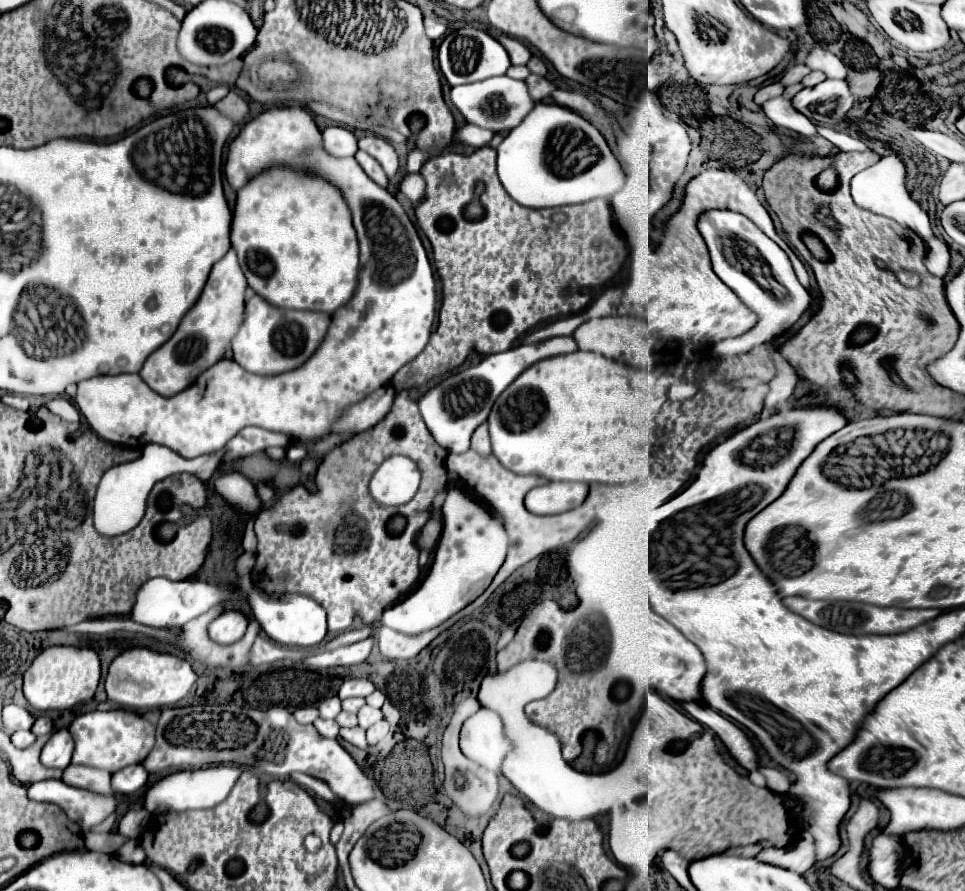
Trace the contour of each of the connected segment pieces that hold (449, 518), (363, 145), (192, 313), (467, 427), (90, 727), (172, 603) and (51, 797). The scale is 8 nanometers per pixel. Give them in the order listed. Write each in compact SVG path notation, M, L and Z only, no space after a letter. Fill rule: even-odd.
M450 489L442 507L442 515L444 529L430 573L414 593L384 611L384 615L388 615L384 617L384 621L388 619L384 625L394 627L398 633L418 635L442 625L460 609L470 605L476 597L480 597L492 583L492 577L498 573L498 567L504 563L508 543L500 543L500 535L492 535L492 515L480 503L472 501L458 489Z
M366 135L366 137L362 137L358 141L358 147L362 151L370 153L382 165L382 169L386 171L388 177L396 175L396 171L398 171L398 155L396 155L394 147L386 139L382 139L378 135Z
M230 249L210 271L208 283L196 301L196 305L184 315L176 333L156 349L140 369L140 377L146 381L150 389L160 393L162 397L172 397L184 391L192 379L208 369L208 363L214 365L222 359L224 351L230 345L230 339L236 335L240 327L242 313L244 313L244 291L246 291L246 277L238 265L236 251ZM188 339L188 345L186 345ZM176 347L176 355L174 355Z
M554 337L548 341L536 343L536 345L518 345L508 351L488 355L478 365L472 365L456 375L446 377L442 383L434 385L422 397L418 397L416 403L418 403L420 415L422 415L428 431L436 439L436 443L440 443L450 453L464 453L470 449L470 437L472 437L474 429L488 419L490 409L492 409L494 401L498 399L498 395L520 373L524 373L530 365L538 363L540 359L566 355L566 353L574 353L574 351L578 351L578 345L572 337Z
M124 709L106 711L106 713L102 711L84 713L76 717L68 729L76 743L72 763L104 769L110 773L116 773L118 769L134 763L142 763L154 745L154 725L150 725L138 713L124 711Z
M156 577L146 581L138 595L136 595L136 603L134 609L130 613L132 621L138 621L142 625L150 625L150 627L160 627L160 629L168 629L168 627L180 627L186 621L206 613L210 607L224 603L230 597L230 593L218 585L212 585L203 580L185 579L182 581L170 581L166 577Z
M48 779L32 783L27 794L34 801L52 803L62 807L70 821L74 821L82 833L88 833L92 827L100 825L116 807L116 799L100 797L98 793L88 793L86 789L76 789L64 785L62 780Z

